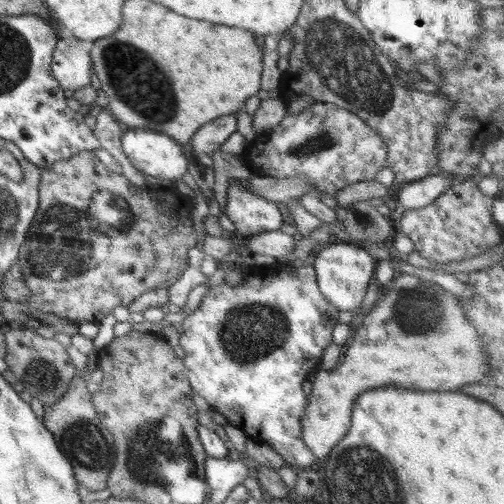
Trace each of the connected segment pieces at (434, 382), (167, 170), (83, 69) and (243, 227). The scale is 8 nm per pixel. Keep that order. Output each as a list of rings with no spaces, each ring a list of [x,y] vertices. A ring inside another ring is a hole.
[[[410,273],[398,274],[388,284],[384,300],[377,301],[371,311],[361,318],[358,324],[354,324],[339,365],[334,370],[317,371],[317,378],[302,416],[301,439],[321,462],[350,430],[353,402],[360,393],[382,386],[417,391],[458,391],[460,386],[484,380],[490,372],[482,339],[470,317],[462,311],[458,298],[434,281]]]
[[[124,130],[122,150],[132,165],[152,177],[172,182],[188,170],[181,145],[166,134],[150,130]]]
[[[73,34],[59,38],[50,72],[63,89],[72,91],[90,85],[92,76],[91,44]]]
[[[239,178],[230,184],[228,188],[228,200],[226,206],[225,215],[230,218],[232,224],[236,226],[234,237],[250,238],[258,236],[268,231],[274,231],[280,229],[282,226],[282,214],[275,202],[265,200],[260,195],[254,195],[250,193],[240,182]]]

